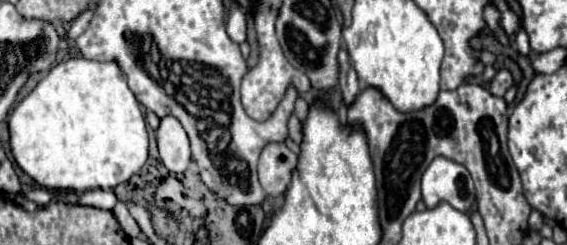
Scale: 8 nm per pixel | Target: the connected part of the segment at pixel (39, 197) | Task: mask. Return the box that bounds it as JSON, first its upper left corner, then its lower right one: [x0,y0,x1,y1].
[25,189,53,205]

